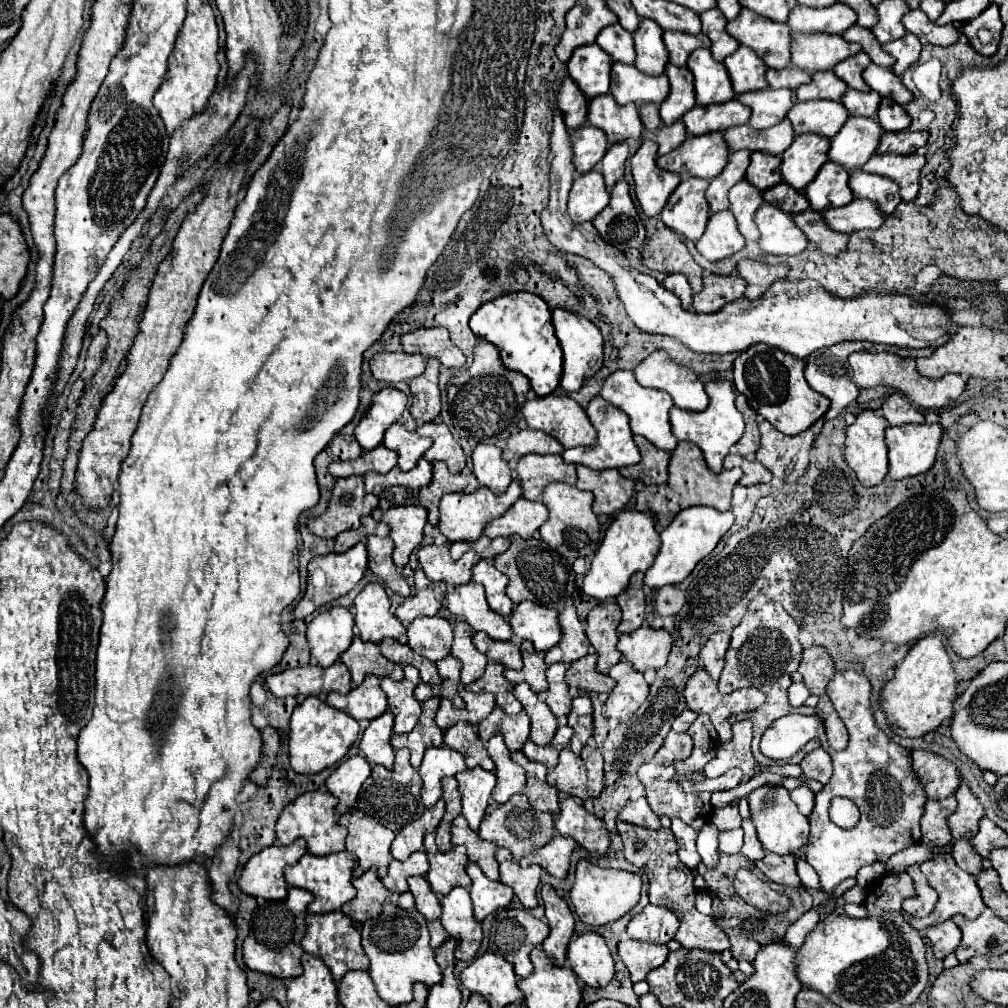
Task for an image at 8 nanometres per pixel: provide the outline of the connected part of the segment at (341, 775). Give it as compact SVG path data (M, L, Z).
M355 755L349 757L347 761L343 761L327 779L327 789L339 799L337 805L337 813L343 815L349 807L353 807L353 803L357 801L359 789L363 785L363 781L371 775L371 765L367 763L367 759L363 755Z

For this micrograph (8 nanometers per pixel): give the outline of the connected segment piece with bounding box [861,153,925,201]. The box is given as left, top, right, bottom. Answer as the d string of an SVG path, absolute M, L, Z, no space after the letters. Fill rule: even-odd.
M873 155L863 167L861 171L865 173L873 173L873 175L881 175L887 177L891 181L895 181L899 185L899 193L901 193L901 201L913 201L917 197L919 191L919 171L925 165L925 157L923 155Z

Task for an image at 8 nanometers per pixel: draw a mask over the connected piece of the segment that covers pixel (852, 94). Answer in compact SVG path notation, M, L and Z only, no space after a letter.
M847 89L845 95L841 97L841 103L847 107L849 115L861 115L861 117L875 117L877 109L879 109L879 101L881 97L873 91L855 91L855 89Z

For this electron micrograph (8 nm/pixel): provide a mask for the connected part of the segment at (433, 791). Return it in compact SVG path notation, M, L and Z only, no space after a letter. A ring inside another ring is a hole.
M429 747L419 767L419 775L423 779L423 789L421 789L423 805L433 807L443 795L441 779L455 777L463 769L467 769L465 757L459 751L449 747Z

